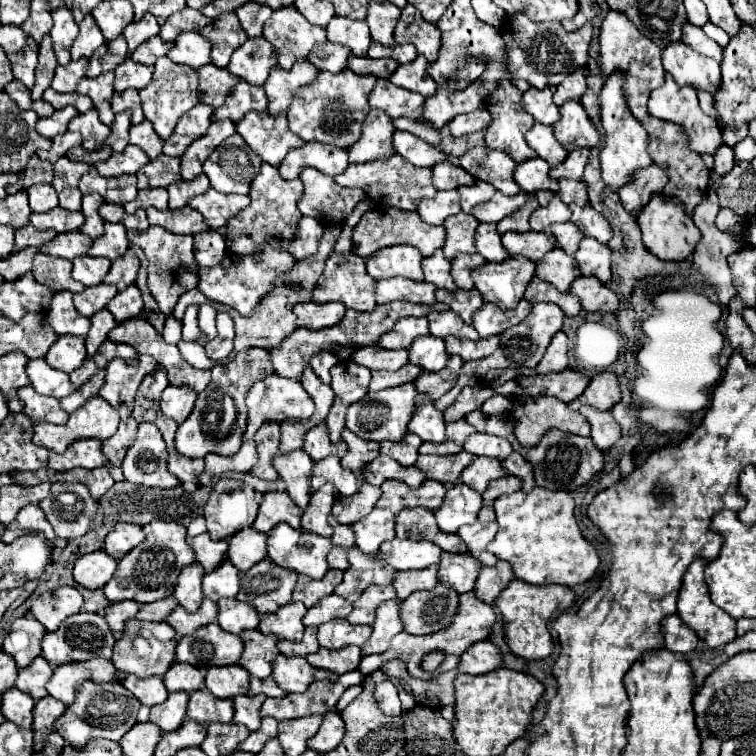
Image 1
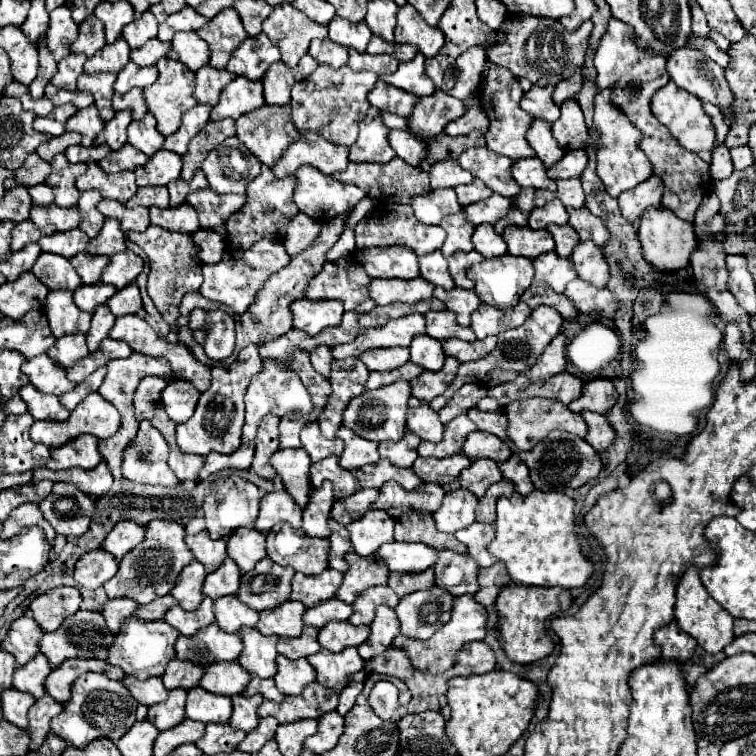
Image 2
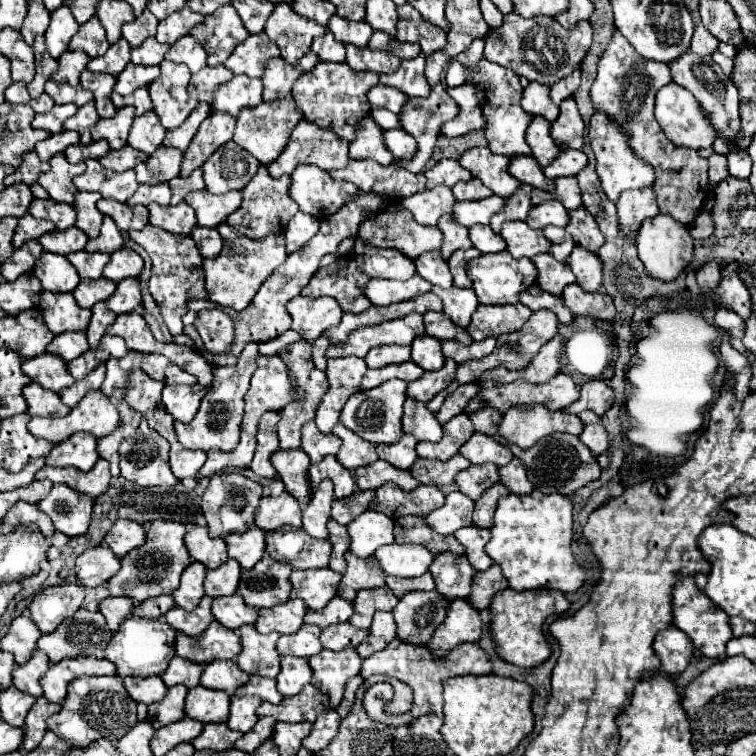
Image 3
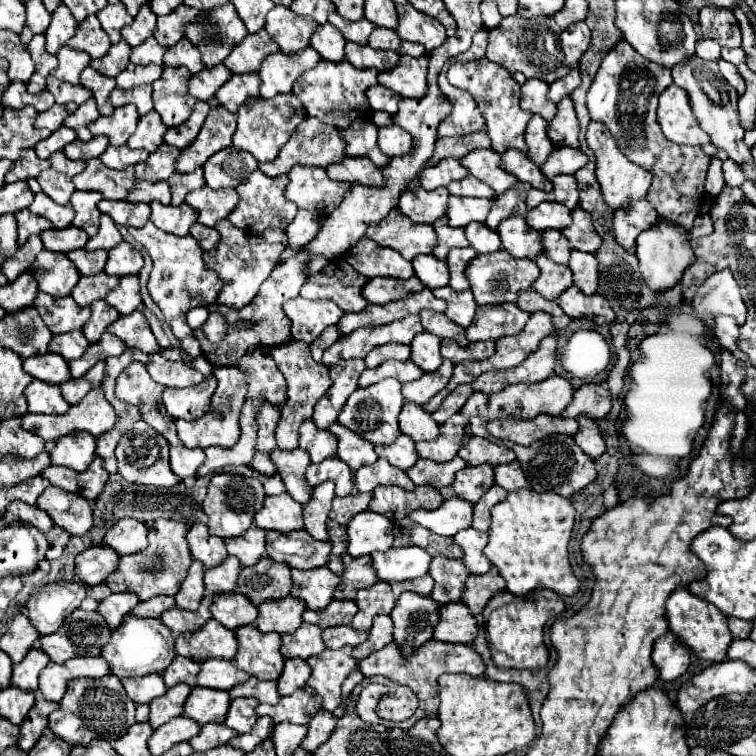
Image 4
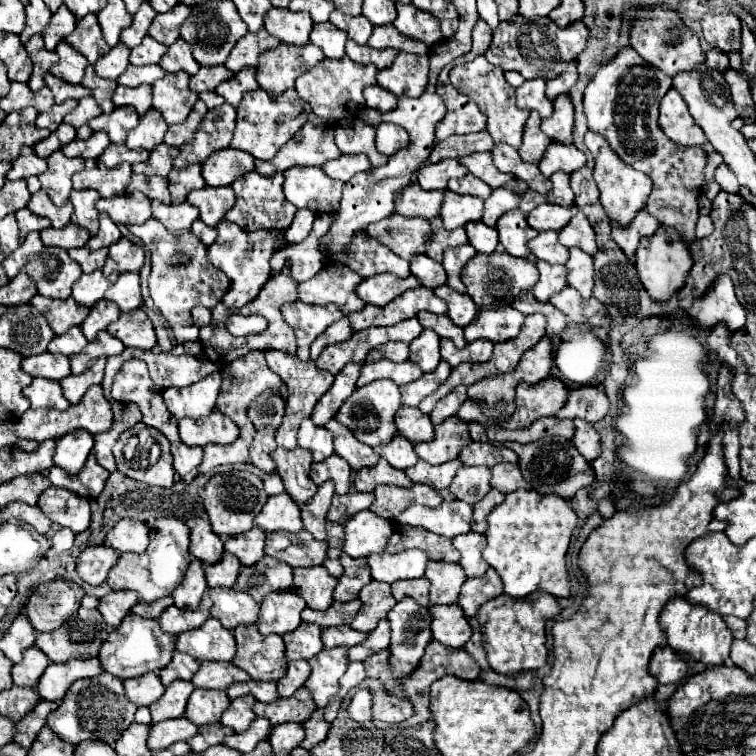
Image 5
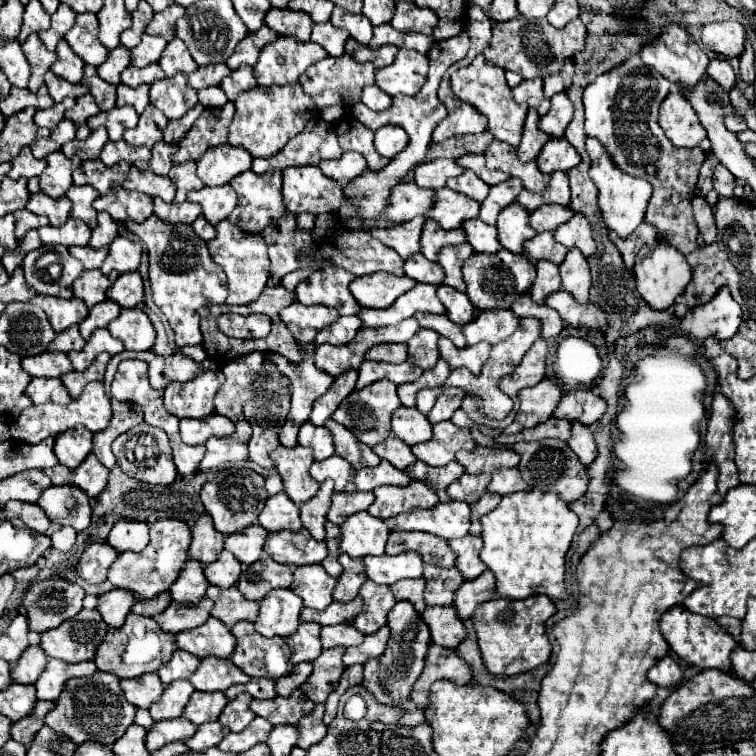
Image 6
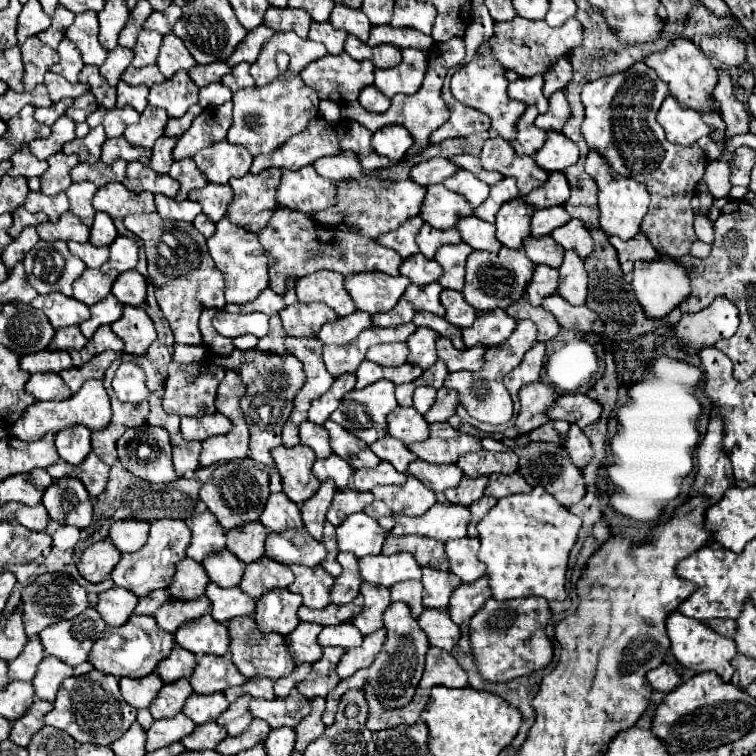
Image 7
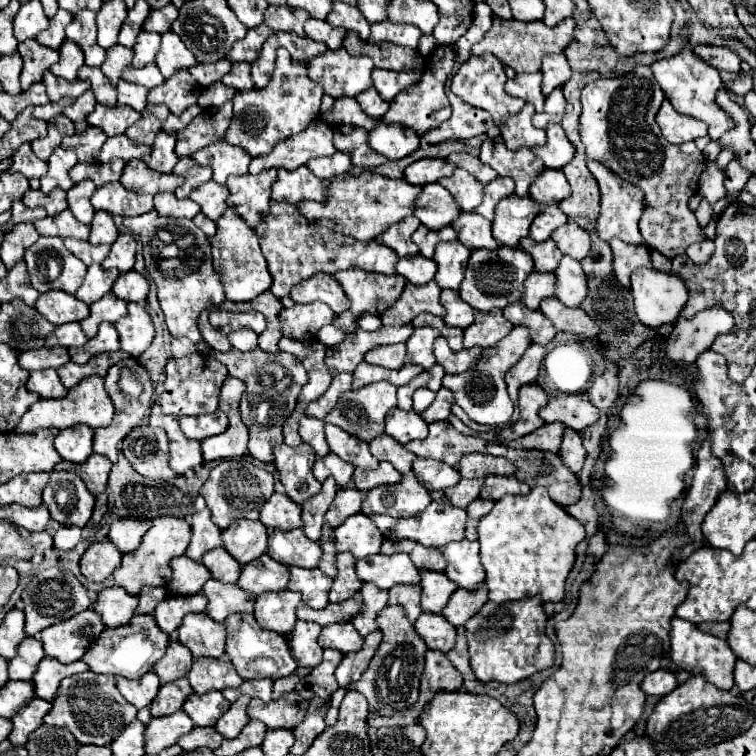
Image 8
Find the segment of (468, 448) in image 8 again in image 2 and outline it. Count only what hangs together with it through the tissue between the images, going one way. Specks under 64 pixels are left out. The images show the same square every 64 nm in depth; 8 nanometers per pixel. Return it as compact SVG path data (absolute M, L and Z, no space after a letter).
M458 416L456 420L448 422L444 426L444 438L442 442L434 444L434 442L420 442L418 454L420 456L434 456L434 458L446 458L446 456L454 456L460 452L466 436L470 432L476 430L476 424L472 424L472 420L468 420L468 416Z

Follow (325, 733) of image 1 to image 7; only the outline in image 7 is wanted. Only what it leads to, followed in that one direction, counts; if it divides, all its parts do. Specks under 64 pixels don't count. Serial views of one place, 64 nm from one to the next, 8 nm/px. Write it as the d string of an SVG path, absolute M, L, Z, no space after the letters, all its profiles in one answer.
M314 698L310 714L294 728L296 730L296 746L294 746L296 752L304 752L310 742L314 742L316 738L320 738L324 734L324 730L326 730L324 722L322 722L324 708L326 708L326 700Z

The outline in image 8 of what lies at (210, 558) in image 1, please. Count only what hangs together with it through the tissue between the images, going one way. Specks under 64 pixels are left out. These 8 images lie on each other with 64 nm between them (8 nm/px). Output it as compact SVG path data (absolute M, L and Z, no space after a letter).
M204 508L202 512L194 512L190 516L190 526L192 526L192 540L190 540L190 546L186 550L188 558L200 562L208 550L222 546L220 528L212 522L208 508Z

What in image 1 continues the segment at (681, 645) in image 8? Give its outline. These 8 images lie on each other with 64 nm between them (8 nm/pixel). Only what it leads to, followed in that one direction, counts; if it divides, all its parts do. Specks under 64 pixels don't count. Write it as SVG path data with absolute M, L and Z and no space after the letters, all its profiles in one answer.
M696 560L688 566L688 570L682 578L680 594L678 594L678 616L680 616L680 620L684 620L684 624L690 630L694 630L698 634L698 638L702 642L706 642L708 648L720 648L722 644L728 644L736 638L736 632L734 632L736 620L732 616L728 616L722 608L716 608L716 604L712 604L708 586L704 582L704 566L706 566L706 562L702 562L702 560Z

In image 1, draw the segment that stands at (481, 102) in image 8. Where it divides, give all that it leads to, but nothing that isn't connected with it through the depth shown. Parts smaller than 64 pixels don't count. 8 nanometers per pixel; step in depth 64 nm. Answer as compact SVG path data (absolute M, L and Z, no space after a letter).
M502 76L498 80L498 86L484 98L484 108L492 116L492 122L486 128L486 146L492 150L508 152L508 156L512 156L516 162L536 158L536 152L524 140L524 136L532 128L534 120L532 120L532 116L528 116L528 112L524 112L520 98L522 98L522 92L512 84L512 80L508 76Z

